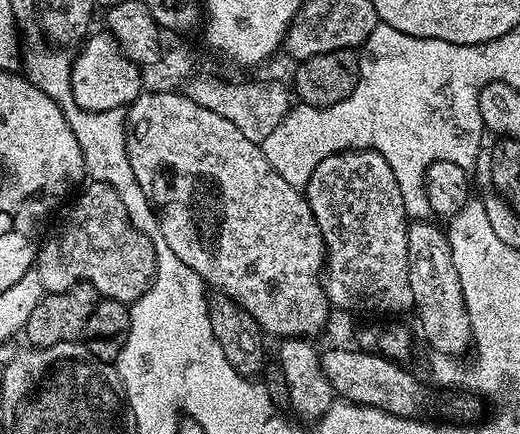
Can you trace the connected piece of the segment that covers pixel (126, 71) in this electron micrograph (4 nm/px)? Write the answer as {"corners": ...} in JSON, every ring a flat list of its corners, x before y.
{"corners":[[100,29,97,35,89,34,80,49,72,60,72,96,77,107,84,111,124,109,142,94,141,68,126,57,116,38,109,35,107,30]]}

